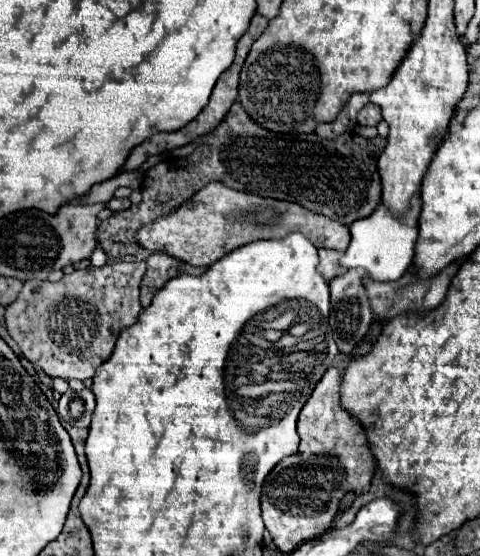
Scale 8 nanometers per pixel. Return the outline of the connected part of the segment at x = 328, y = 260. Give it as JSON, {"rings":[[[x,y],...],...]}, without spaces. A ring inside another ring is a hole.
{"rings":[[[319,249],[319,273],[323,273],[323,277],[327,281],[343,275],[347,269],[339,265],[339,257],[343,255],[343,251],[333,251],[333,249]]]}

